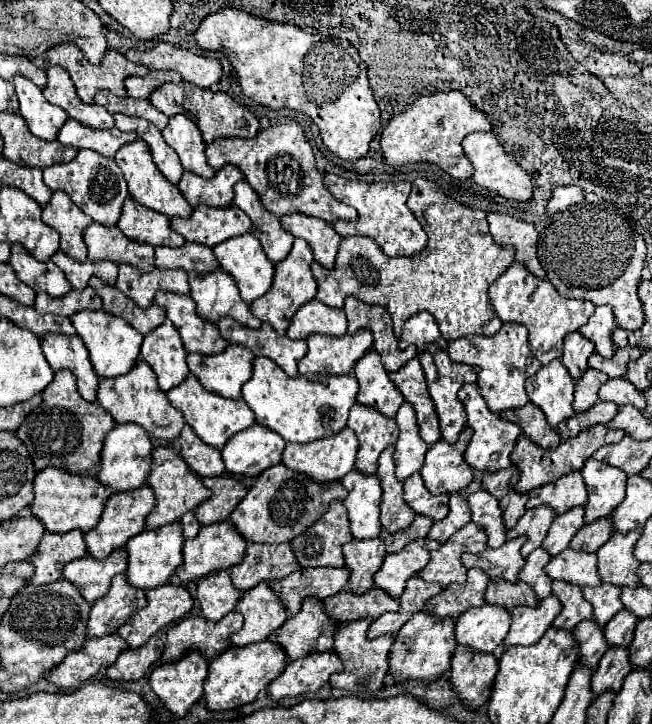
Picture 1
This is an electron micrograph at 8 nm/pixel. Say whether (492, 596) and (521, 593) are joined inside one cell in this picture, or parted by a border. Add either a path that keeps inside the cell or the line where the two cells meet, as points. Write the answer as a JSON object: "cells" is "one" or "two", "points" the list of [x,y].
{"cells":"one","points":[[506,593]]}

